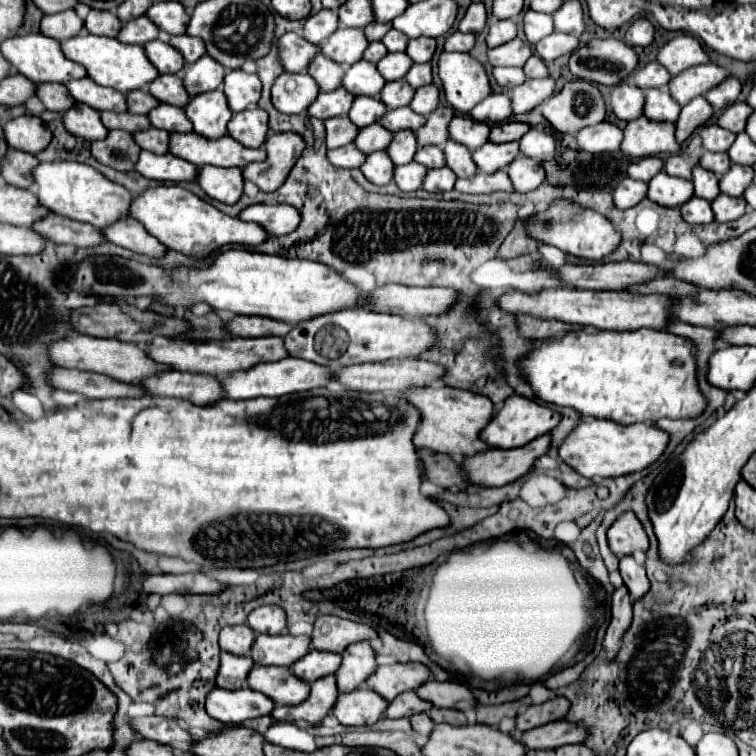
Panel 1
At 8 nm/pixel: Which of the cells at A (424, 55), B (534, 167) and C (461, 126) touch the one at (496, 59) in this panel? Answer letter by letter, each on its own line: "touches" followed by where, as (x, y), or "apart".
A: apart
B: apart
C: apart

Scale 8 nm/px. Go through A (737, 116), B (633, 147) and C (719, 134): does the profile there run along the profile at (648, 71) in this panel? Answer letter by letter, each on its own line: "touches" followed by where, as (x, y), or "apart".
A: apart
B: apart
C: apart

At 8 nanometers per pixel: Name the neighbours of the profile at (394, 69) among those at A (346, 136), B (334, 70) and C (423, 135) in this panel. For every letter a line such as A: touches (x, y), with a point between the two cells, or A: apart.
A: apart
B: apart
C: apart

